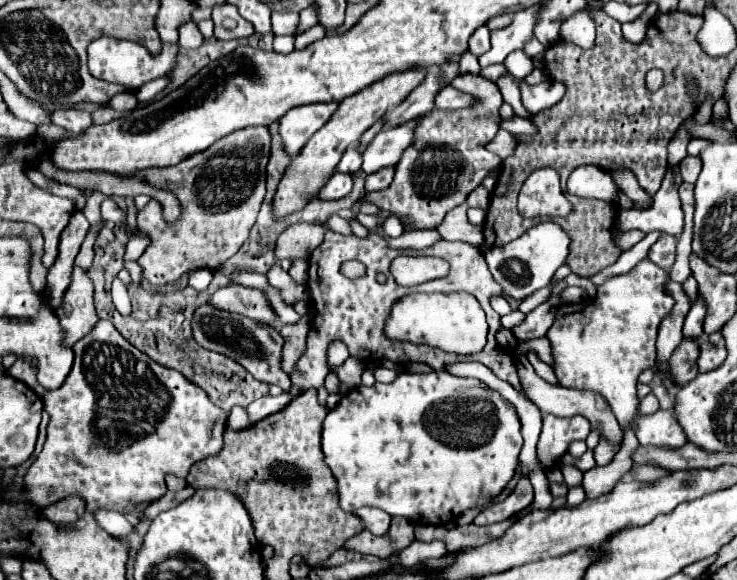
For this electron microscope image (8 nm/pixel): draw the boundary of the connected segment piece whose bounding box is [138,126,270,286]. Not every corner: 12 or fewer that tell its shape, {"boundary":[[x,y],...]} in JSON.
{"boundary":[[270,134],[250,152],[204,150],[150,168],[138,264],[152,286],[216,270],[244,244],[264,200]]}

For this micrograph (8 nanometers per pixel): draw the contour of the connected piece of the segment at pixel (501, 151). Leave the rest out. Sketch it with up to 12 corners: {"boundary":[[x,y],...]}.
{"boundary":[[500,130],[488,150],[504,160],[516,150],[518,140]]}

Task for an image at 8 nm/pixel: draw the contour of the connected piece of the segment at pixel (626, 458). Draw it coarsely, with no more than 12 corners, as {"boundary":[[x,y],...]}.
{"boundary":[[634,428],[612,464],[584,472],[588,498],[608,494],[630,470],[630,456],[638,448]]}

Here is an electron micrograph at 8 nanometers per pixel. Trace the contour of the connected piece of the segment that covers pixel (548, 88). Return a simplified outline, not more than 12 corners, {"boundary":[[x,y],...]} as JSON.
{"boundary":[[520,80],[522,104],[532,114],[562,100],[564,84]]}

